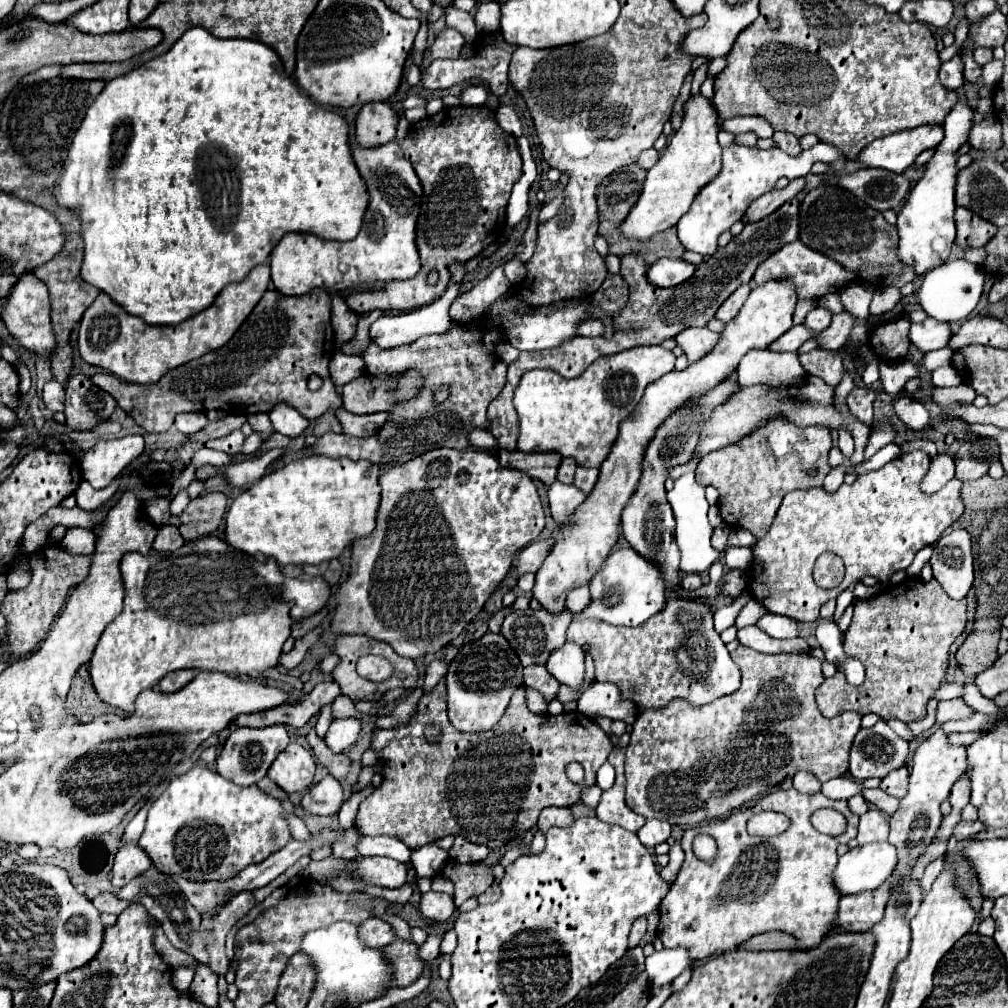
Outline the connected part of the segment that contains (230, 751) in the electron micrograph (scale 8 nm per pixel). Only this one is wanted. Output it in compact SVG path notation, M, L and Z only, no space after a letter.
M271 725L271 727L263 727L263 729L249 729L249 727L235 727L231 731L231 735L227 737L221 755L217 757L217 773L223 775L225 779L233 781L235 785L241 787L251 787L255 785L259 779L263 779L271 767L271 763L275 761L275 757L287 749L289 745L289 735L287 729L283 725Z

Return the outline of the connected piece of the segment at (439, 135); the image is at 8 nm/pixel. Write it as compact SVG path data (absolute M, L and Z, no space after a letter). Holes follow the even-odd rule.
M485 105L483 107L449 107L449 109L441 109L439 113L427 119L421 119L419 123L411 125L409 133L401 141L401 149L405 157L413 163L423 185L423 205L421 205L421 215L417 221L417 249L421 255L421 271L409 281L393 281L385 285L383 291L373 291L373 293L367 291L367 293L351 295L347 299L347 305L359 315L369 313L373 309L407 311L437 299L449 285L449 279L451 279L449 265L453 261L465 263L473 259L505 233L505 207L507 207L515 181L521 177L521 155L517 151L517 139L499 127L495 113ZM433 269L437 271L439 279L435 285L429 285L425 277Z

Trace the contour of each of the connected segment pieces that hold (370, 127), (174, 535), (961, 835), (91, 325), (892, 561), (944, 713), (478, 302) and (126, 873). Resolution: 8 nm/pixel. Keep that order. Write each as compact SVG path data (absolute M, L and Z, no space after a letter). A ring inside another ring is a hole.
M367 103L357 115L357 141L361 147L379 147L395 139L399 115L387 103Z
M167 525L167 527L159 529L159 533L153 541L153 549L159 553L171 553L171 551L177 551L183 543L185 541L183 541L179 529L175 525Z
M961 821L957 827L955 827L955 837L959 839L959 841L963 841L963 839L969 839L973 833L979 833L979 831L983 831L985 829L985 825L981 823L981 821Z
M257 265L245 281L227 285L217 295L215 303L203 313L197 313L195 317L179 325L157 327L155 331L149 329L151 325L147 325L143 319L125 313L123 307L119 307L105 293L101 293L93 301L93 305L83 313L83 319L79 323L79 353L85 363L103 367L105 371L117 375L123 381L139 385L155 383L169 369L175 369L191 359L197 359L225 345L239 329L239 325L249 317L253 307L259 303L259 299L267 291L269 281L269 265Z
M911 451L905 453L893 461L889 461L885 467L859 475L853 485L841 485L841 489L833 495L819 489L807 489L807 491L791 491L767 531L763 539L759 539L753 547L753 573L749 577L749 591L751 595L765 605L769 613L785 615L797 623L815 623L819 619L819 609L829 599L835 599L843 589L847 589L853 583L859 583L865 575L873 575L879 579L881 585L887 585L889 575L895 571L905 571L915 553L925 547L933 545L947 527L951 527L953 521L957 521L963 513L963 501L961 501L961 481L949 481L939 493L925 495L919 487L921 479L929 471L931 457L923 451ZM821 553L835 553L845 563L845 579L835 589L821 589L815 585L811 577L811 569L815 559Z
M963 699L939 701L937 727L941 727L945 721L951 721L951 719L969 719L969 713L975 713L975 709L971 709Z
M497 267L489 277L485 277L483 281L479 281L471 291L459 295L451 303L451 319L475 321L507 289L509 289L509 281L503 275L503 267Z
M137 845L121 847L117 857L115 857L115 865L113 865L113 873L111 873L111 883L113 883L113 887L121 889L133 877L137 877L139 873L147 871L149 867L151 867L151 859L147 857L147 853L143 849L139 849Z

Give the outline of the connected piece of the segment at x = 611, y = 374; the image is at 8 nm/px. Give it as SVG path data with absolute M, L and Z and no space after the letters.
M649 345L599 357L577 379L563 379L549 369L527 371L513 397L521 429L517 447L525 453L555 451L561 457L573 457L581 467L599 469L617 439L619 423L631 415L631 409L641 401L645 387L673 371L673 365L673 351L663 349L661 345Z

